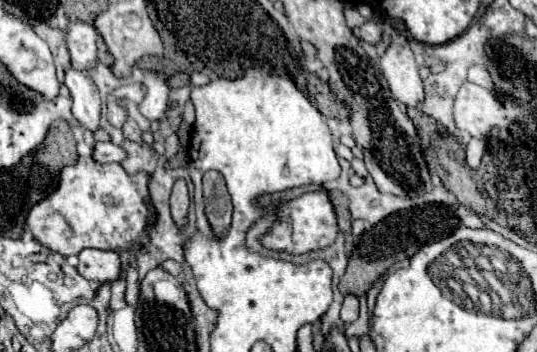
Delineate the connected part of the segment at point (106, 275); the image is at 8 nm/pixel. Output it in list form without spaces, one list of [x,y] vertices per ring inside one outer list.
[[[83,250],[79,254],[79,274],[91,282],[107,284],[121,276],[121,260],[115,252],[105,250]]]

